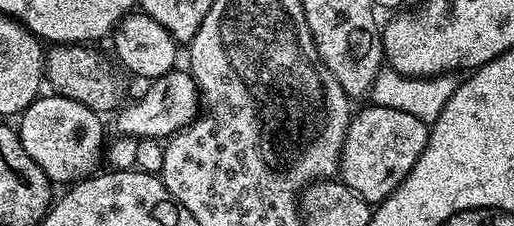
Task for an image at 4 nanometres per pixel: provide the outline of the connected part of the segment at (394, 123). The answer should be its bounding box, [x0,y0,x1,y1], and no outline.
[339,103,430,206]

